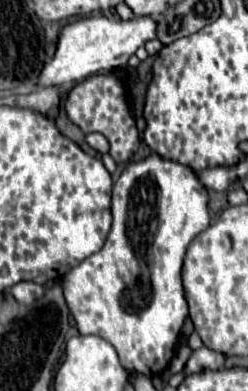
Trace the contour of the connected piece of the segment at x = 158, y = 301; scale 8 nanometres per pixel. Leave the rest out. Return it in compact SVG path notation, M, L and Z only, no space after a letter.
M151 153L141 161L131 161L119 175L113 185L111 213L113 225L105 245L65 275L65 299L81 335L97 335L109 341L127 371L157 375L165 371L173 359L179 331L189 315L181 283L181 265L189 243L209 227L207 189L197 181L197 173L191 167Z

